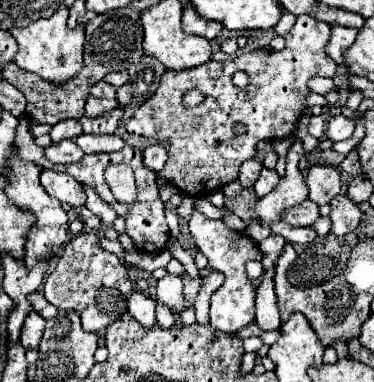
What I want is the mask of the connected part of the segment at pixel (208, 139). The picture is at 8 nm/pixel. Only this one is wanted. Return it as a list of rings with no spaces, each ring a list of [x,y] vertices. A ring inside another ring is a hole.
[[[299,16],[285,36],[285,48],[279,52],[257,48],[225,62],[209,60],[193,70],[167,70],[161,76],[157,92],[135,110],[125,128],[131,134],[167,142],[167,164],[157,172],[157,178],[173,184],[187,196],[205,198],[237,180],[239,166],[255,156],[259,142],[281,140],[297,130],[303,110],[307,108],[307,82],[313,76],[333,78],[337,74],[337,64],[327,54],[329,38],[331,26],[327,22],[319,22],[313,16]],[[237,70],[247,70],[251,78],[249,86],[243,90],[235,88],[231,82]],[[193,88],[201,90],[205,100],[197,106],[185,106],[183,96]],[[239,124],[245,128],[243,134],[235,132]]]

